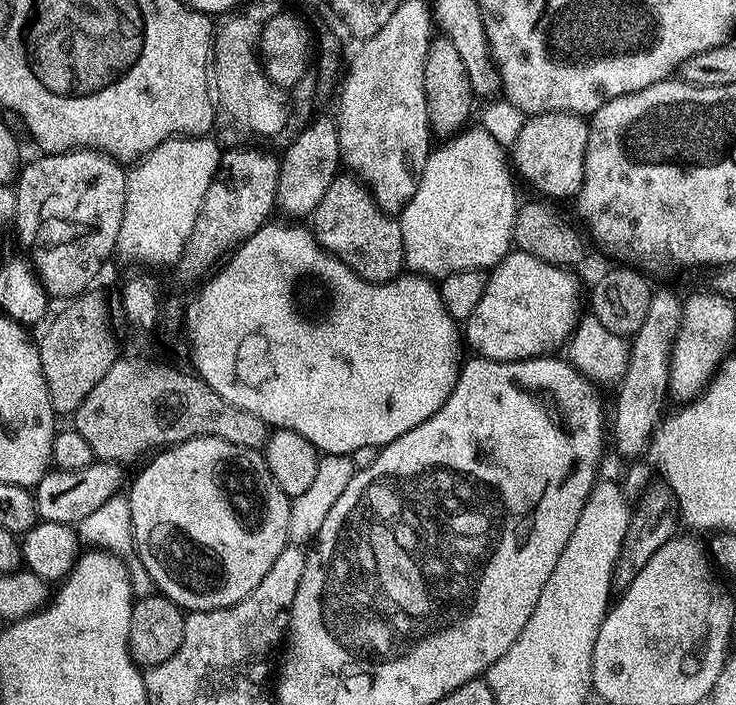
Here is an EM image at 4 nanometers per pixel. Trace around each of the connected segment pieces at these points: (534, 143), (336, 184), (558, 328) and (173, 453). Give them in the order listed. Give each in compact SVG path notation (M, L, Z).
M538 112L529 115L521 132L511 141L510 158L514 166L516 162L515 169L520 170L534 187L548 196L575 197L584 182L588 126L589 121L575 112Z
M336 175L334 182L330 182L330 190L326 190L326 194L322 194L322 202L318 202L318 206L310 213L312 233L328 252L333 252L338 259L346 262L346 266L350 266L350 270L354 270L354 274L358 274L366 282L391 284L406 268L406 249L402 242L399 219L381 208L380 203L372 196L371 189L360 176L344 175Z
M519 250L509 251L508 255L491 269L486 282L486 294L482 294L474 314L470 314L466 322L466 344L476 351L473 353L486 360L528 360L532 356L546 356L563 349L582 312L580 288L572 275L569 269L542 262L542 258L534 258L534 254Z
M199 436L157 451L148 462L149 464L137 474L132 489L127 489L126 495L130 502L134 552L137 557L140 555L140 564L148 571L149 578L160 587L157 589L188 612L205 612L215 608L234 606L242 598L249 596L254 586L258 586L258 582L266 578L270 566L274 566L274 558L278 558L278 554L282 554L282 550L290 543L288 531L290 530L292 500L284 493L282 486L274 482L274 474L270 474L268 463L264 461L263 451L255 452L238 446L234 442L226 442L217 436Z

